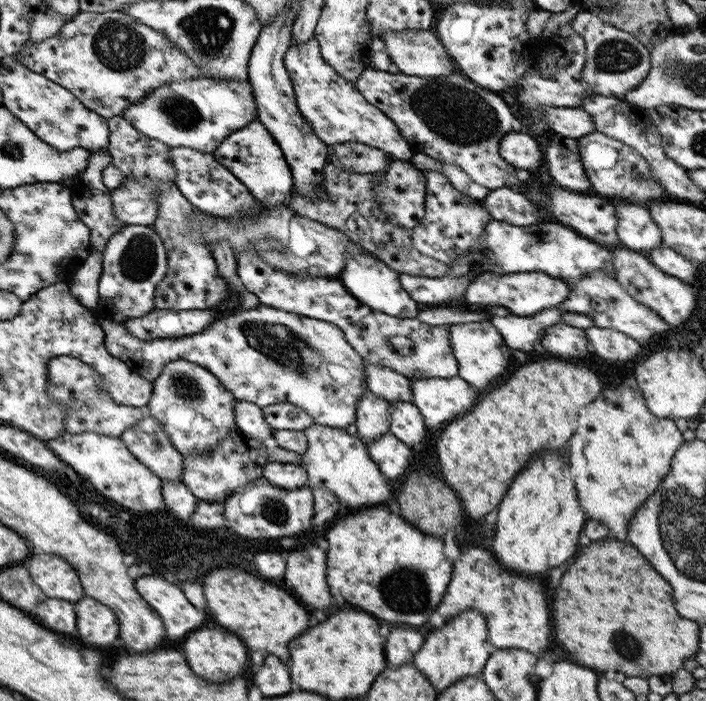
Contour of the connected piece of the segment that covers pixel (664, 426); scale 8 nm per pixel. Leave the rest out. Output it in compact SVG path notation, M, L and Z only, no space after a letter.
M619 385L613 390L601 390L601 393L577 413L577 430L567 442L567 460L573 486L585 516L605 525L607 534L617 540L625 540L627 524L635 510L660 484L660 480L669 470L670 458L674 450L683 442L681 432L670 418L657 418L647 410L644 398L637 388Z

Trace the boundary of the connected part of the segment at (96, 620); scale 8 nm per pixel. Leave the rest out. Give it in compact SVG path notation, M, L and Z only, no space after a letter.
M85 596L74 606L77 632L83 642L93 646L107 646L117 638L118 622L109 607Z

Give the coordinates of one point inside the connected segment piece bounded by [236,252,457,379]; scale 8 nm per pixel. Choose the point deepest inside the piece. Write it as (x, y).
(405, 345)

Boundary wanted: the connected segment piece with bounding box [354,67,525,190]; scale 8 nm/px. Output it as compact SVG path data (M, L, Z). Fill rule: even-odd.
M367 68L354 82L365 101L397 127L412 153L423 153L435 161L457 166L473 182L488 190L525 182L521 170L497 154L500 138L518 128L517 120L500 93L487 91L459 72L442 77L409 77Z

